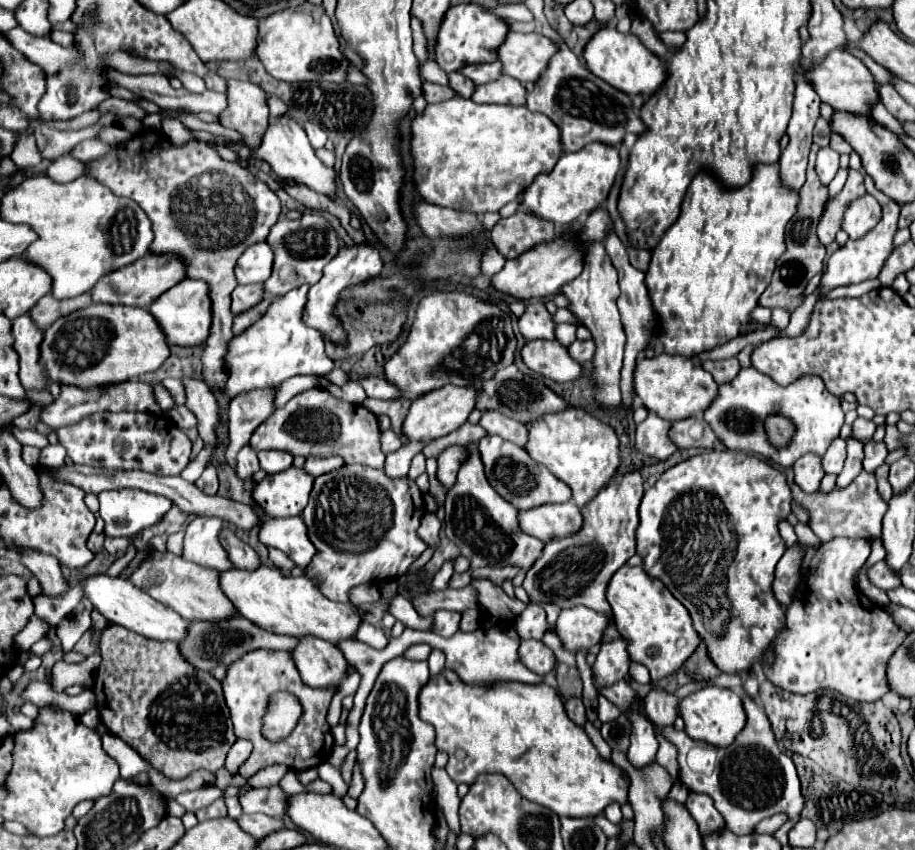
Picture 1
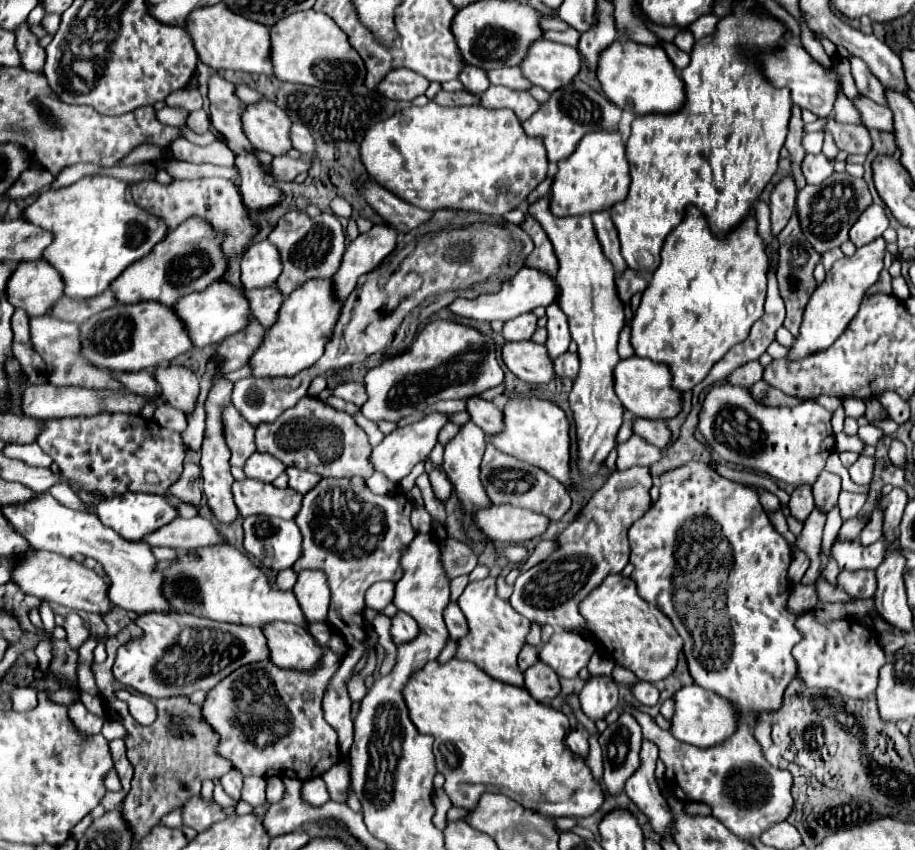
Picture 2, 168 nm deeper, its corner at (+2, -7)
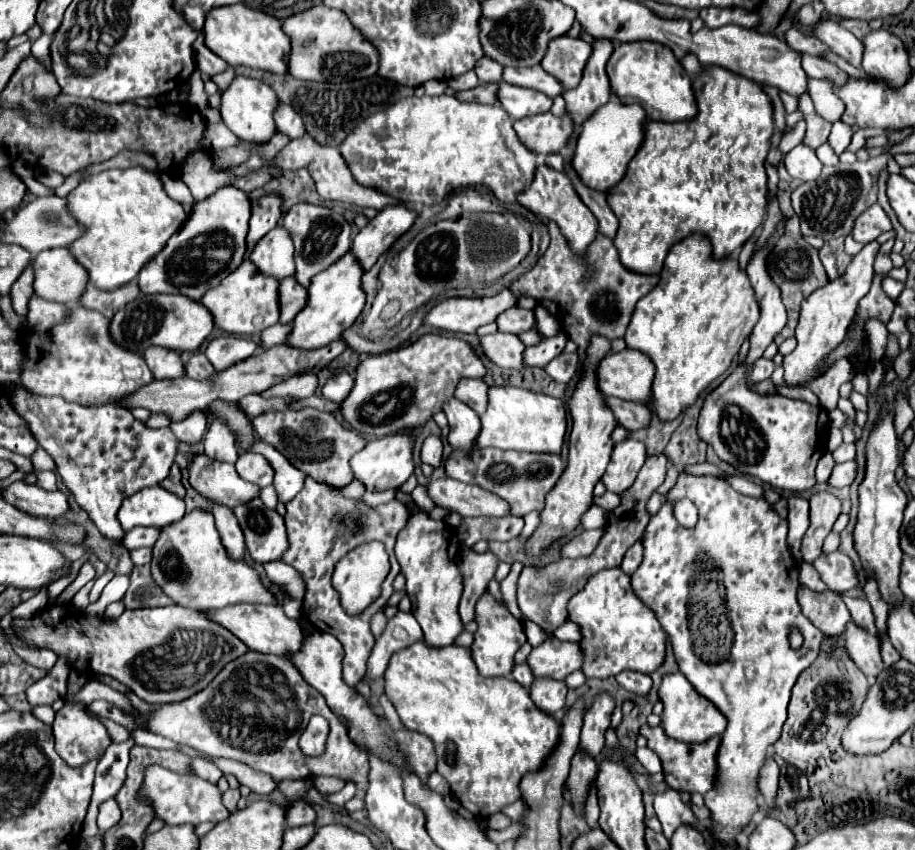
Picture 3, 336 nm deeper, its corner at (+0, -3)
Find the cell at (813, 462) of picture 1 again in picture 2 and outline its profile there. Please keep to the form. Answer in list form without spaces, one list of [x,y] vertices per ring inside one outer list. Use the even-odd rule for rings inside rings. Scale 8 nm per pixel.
[[[801,486],[795,488],[795,492],[789,498],[789,510],[791,516],[797,518],[799,522],[807,520],[807,514],[811,514],[811,510],[815,508],[813,504],[813,494],[811,494],[811,486]]]

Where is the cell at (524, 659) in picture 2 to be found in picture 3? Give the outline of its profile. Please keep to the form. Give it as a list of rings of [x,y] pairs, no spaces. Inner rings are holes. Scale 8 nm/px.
[[[523,662],[523,664],[517,664],[517,666],[513,668],[513,678],[515,678],[515,680],[521,684],[521,686],[529,688],[529,684],[533,682],[533,672],[531,672],[529,664],[527,664],[527,662]]]

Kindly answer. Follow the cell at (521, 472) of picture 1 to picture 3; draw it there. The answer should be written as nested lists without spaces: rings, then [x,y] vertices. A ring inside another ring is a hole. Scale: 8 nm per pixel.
[[[481,448],[475,450],[469,458],[461,452],[451,452],[445,462],[445,472],[449,478],[455,478],[465,484],[477,484],[511,504],[513,516],[525,516],[531,510],[543,510],[545,496],[553,490],[557,480],[563,474],[561,456],[551,454],[525,454],[517,450],[497,450]]]

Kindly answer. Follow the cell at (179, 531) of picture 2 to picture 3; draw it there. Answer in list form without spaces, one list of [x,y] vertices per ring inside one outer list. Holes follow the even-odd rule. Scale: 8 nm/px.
[[[155,526],[133,528],[129,534],[125,534],[125,548],[135,550],[143,546],[153,546],[159,536],[161,536],[161,528],[155,528]]]

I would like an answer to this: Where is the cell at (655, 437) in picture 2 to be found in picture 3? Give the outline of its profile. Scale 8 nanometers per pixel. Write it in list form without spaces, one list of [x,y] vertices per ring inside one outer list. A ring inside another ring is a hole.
[[[607,398],[609,408],[613,410],[619,426],[627,430],[641,430],[647,428],[651,422],[651,410],[637,402],[625,402],[621,398]]]

